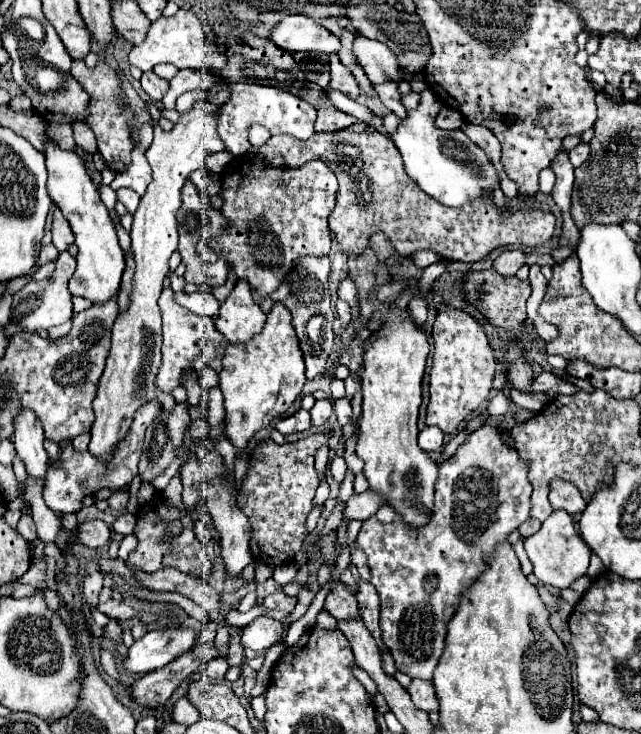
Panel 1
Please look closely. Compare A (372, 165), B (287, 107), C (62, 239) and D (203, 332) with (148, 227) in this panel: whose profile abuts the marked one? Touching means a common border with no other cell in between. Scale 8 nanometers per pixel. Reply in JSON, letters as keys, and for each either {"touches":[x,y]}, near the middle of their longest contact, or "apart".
{"A":"apart","B":{"touches":[217,129]},"C":"apart","D":{"touches":[162,342]}}

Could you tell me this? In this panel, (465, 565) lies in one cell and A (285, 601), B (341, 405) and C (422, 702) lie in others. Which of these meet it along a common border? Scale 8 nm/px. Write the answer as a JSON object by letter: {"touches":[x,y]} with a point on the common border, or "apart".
{"A":"apart","B":"apart","C":{"touches":[422,678]}}

